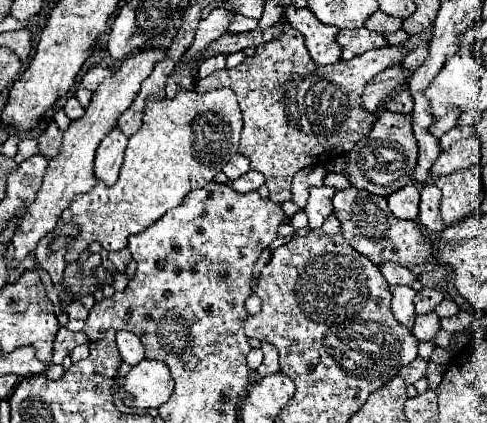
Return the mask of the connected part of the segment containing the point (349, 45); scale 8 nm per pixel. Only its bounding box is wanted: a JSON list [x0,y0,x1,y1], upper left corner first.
[337,27,387,60]

